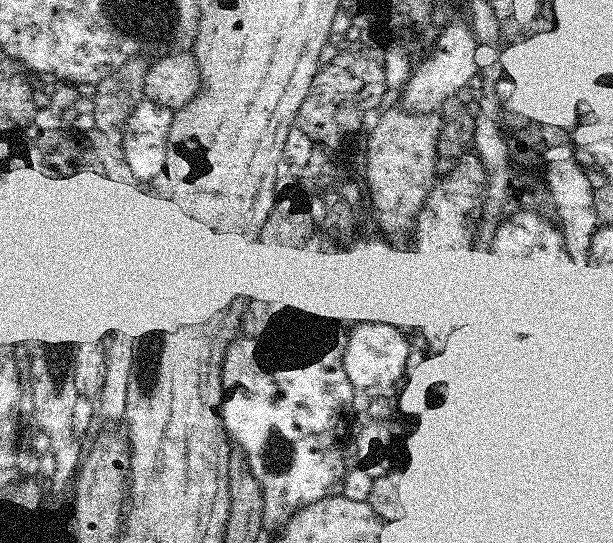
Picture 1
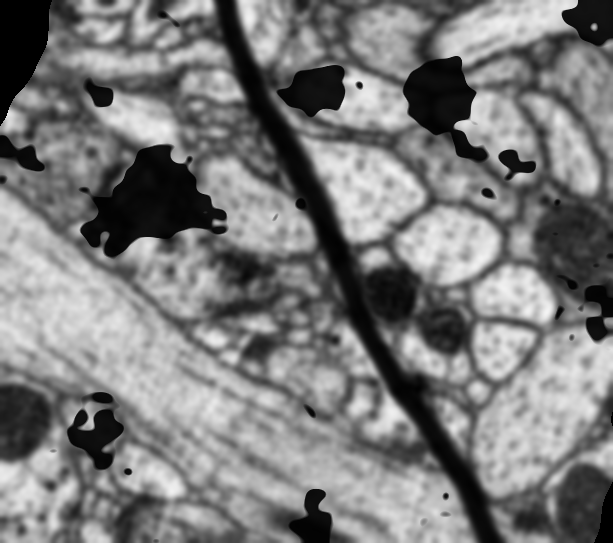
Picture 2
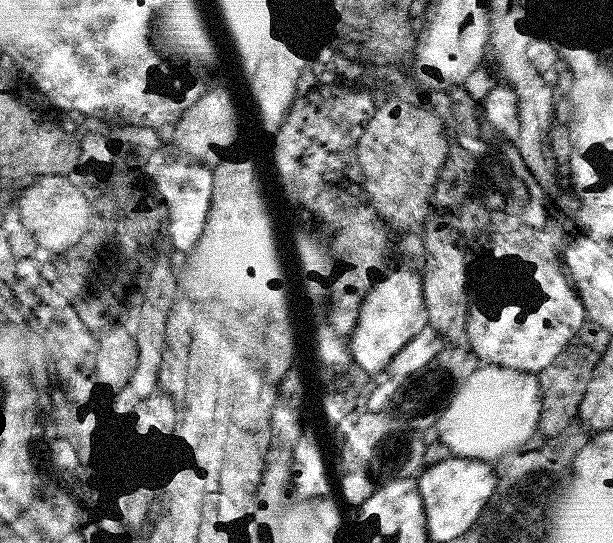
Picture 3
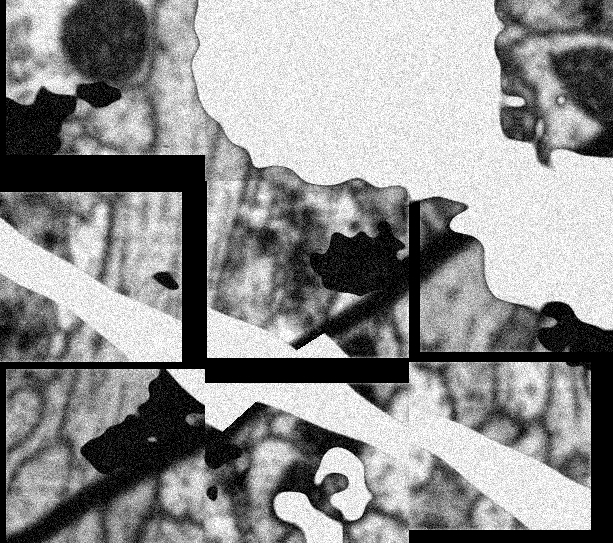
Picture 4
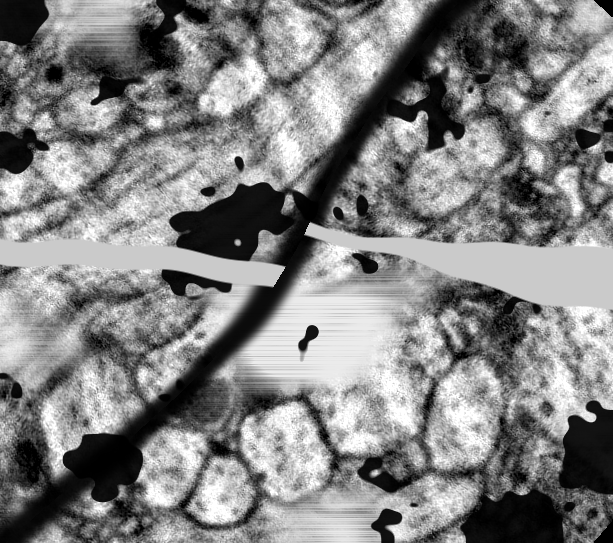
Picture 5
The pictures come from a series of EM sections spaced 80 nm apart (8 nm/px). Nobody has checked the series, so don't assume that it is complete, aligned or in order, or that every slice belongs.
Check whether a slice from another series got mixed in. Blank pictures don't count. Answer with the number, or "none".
none

